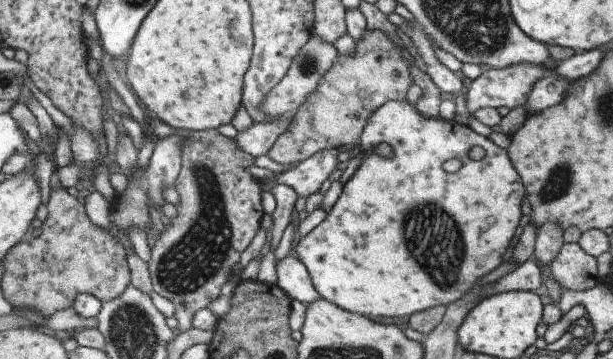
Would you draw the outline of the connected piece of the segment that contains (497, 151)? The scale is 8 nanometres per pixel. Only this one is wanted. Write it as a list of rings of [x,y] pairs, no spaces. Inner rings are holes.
[[[390,101],[382,105],[375,113],[371,113],[369,121],[365,123],[365,129],[361,133],[359,144],[356,145],[356,154],[361,154],[362,159],[353,174],[343,184],[341,194],[333,205],[332,209],[327,213],[326,218],[315,228],[313,228],[306,236],[299,238],[294,246],[294,254],[307,266],[311,274],[313,283],[318,292],[327,301],[333,302],[335,305],[342,307],[344,310],[365,317],[411,317],[415,313],[428,310],[440,305],[448,306],[454,301],[465,297],[469,290],[472,290],[475,283],[493,271],[495,267],[501,265],[501,257],[505,255],[505,251],[509,249],[515,231],[521,223],[521,207],[523,201],[528,195],[528,190],[524,184],[524,178],[521,177],[520,171],[516,168],[514,161],[505,148],[498,147],[486,136],[475,133],[466,124],[460,124],[455,120],[447,120],[444,118],[429,118],[416,109],[414,105],[405,102]],[[386,143],[391,147],[393,155],[389,159],[381,157],[375,153],[374,147]],[[471,147],[482,147],[485,155],[480,160],[473,160],[469,157],[469,149]],[[457,158],[462,162],[461,169],[457,173],[447,173],[443,169],[443,163],[447,159]]]

